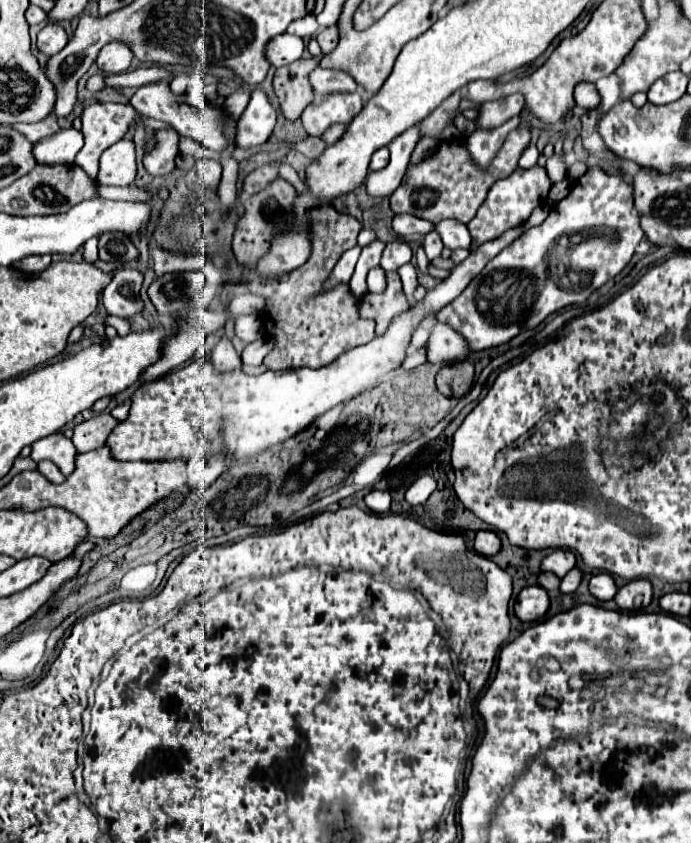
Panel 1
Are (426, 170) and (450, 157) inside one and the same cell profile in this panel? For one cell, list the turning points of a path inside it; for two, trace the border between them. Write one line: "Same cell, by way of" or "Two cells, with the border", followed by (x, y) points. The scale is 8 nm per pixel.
Same cell, by way of (437, 160)

